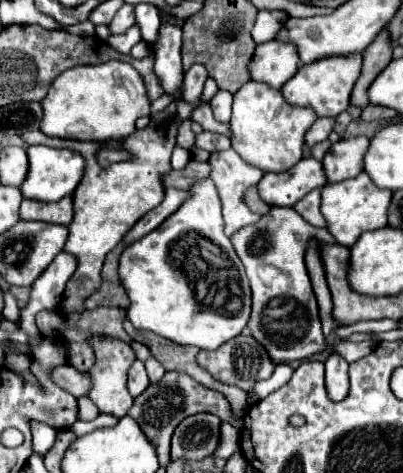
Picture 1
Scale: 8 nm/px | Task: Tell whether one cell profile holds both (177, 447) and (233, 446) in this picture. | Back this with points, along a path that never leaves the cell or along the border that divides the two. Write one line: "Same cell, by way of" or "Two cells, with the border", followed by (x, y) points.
Two cells, with the border (213, 455), (213, 452), (216, 451), (217, 444), (220, 441), (220, 425), (222, 421)

